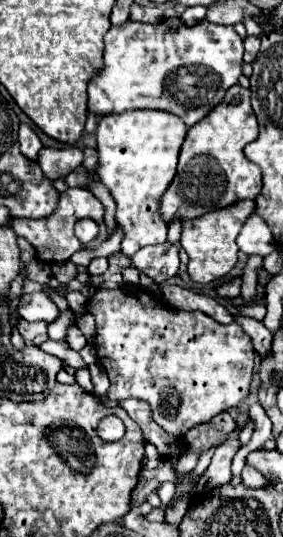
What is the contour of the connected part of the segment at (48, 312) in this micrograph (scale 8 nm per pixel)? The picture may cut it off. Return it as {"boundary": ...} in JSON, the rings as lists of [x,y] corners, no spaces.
{"boundary":[[[46,292],[24,294],[20,304],[18,304],[18,312],[28,322],[40,320],[40,322],[46,322],[46,324],[52,324],[60,316],[60,310],[56,308],[54,300]]]}

